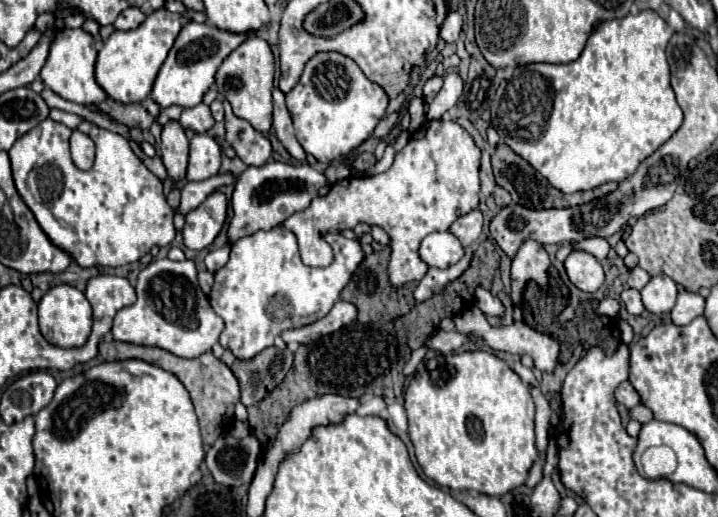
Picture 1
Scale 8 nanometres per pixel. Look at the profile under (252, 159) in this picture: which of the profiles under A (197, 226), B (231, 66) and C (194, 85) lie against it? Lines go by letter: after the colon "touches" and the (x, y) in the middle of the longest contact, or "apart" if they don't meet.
A: apart
B: touches (246, 121)
C: apart

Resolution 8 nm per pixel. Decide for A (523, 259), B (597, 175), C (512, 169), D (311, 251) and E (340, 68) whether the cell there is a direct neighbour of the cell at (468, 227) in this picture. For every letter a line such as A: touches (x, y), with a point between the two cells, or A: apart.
A: apart
B: apart
C: apart
D: touches (461, 215)
E: apart

